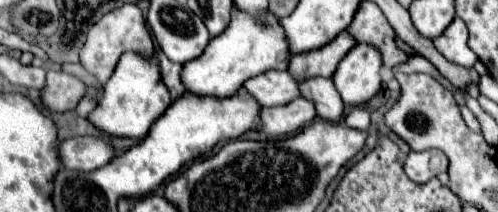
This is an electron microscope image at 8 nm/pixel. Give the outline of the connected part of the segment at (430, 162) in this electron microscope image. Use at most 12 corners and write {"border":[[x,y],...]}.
{"border":[[439,150],[409,152],[403,164],[413,182],[427,182],[447,170]]}

